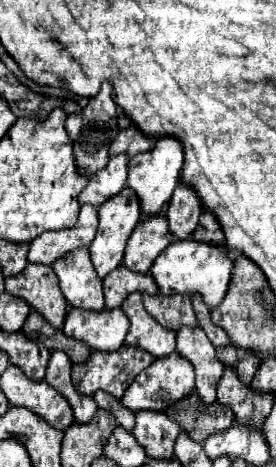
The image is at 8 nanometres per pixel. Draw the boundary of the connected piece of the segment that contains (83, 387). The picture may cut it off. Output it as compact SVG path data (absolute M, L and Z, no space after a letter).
M122 346L114 352L92 352L90 358L86 362L74 364L72 366L72 382L78 388L78 392L92 396L96 390L104 390L110 392L118 398L122 398L124 390L132 384L132 380L152 364L152 354L144 352L142 348L134 348L134 346Z

